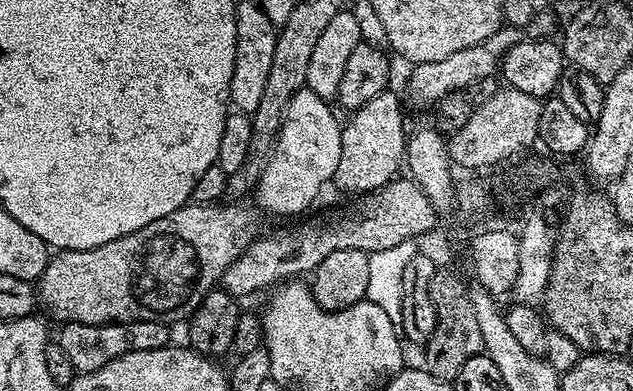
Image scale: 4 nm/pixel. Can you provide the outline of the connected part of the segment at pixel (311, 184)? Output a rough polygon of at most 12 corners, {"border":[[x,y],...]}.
{"border":[[306,86],[290,98],[255,190],[303,212],[341,161],[341,119]]}

